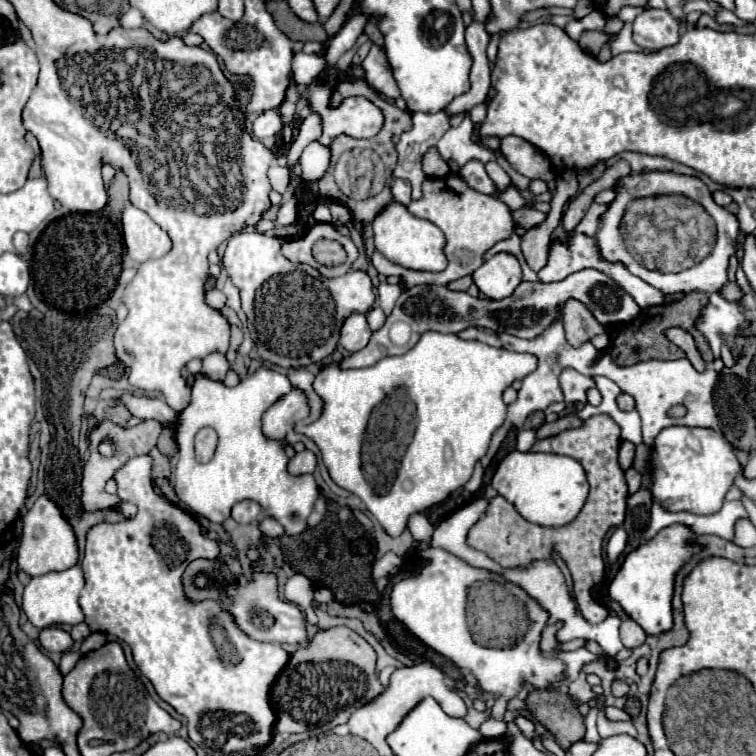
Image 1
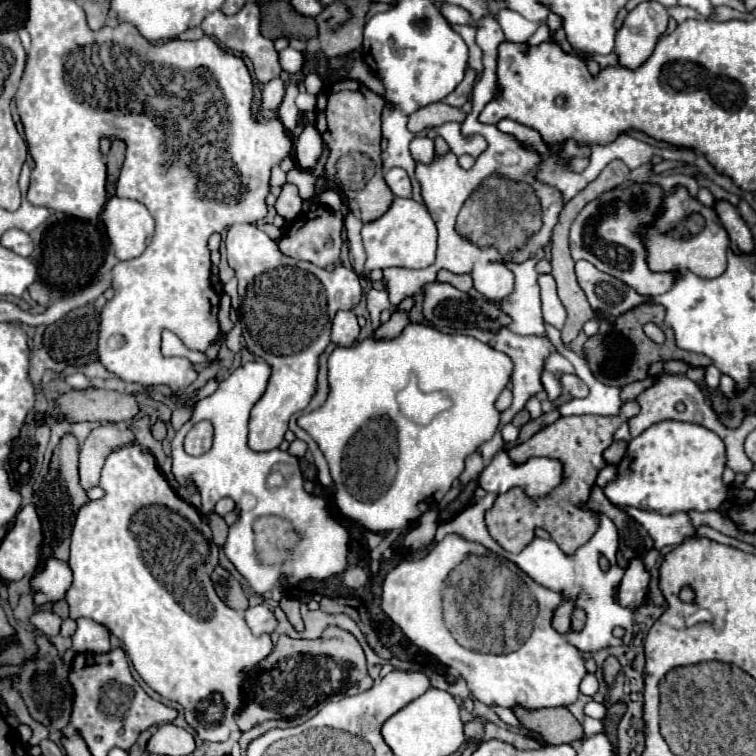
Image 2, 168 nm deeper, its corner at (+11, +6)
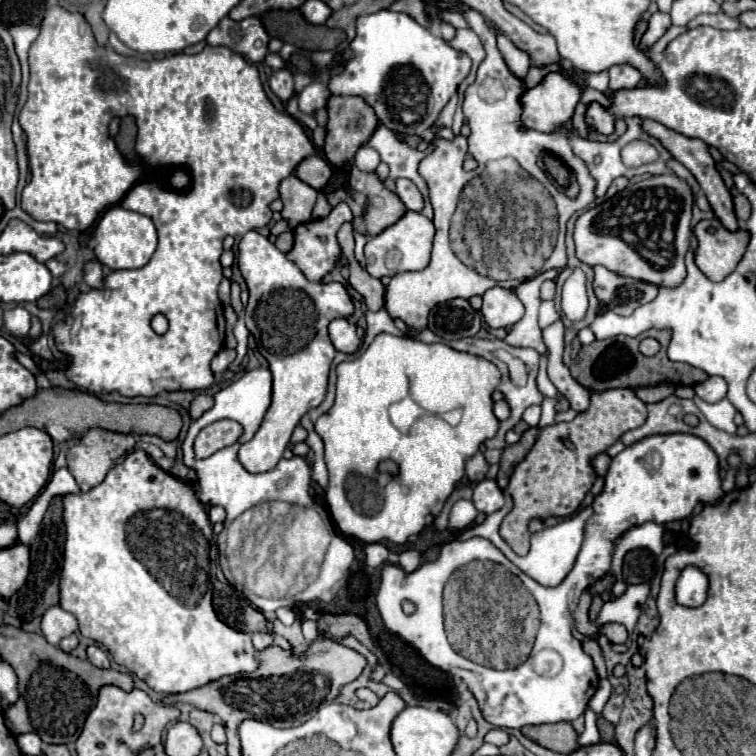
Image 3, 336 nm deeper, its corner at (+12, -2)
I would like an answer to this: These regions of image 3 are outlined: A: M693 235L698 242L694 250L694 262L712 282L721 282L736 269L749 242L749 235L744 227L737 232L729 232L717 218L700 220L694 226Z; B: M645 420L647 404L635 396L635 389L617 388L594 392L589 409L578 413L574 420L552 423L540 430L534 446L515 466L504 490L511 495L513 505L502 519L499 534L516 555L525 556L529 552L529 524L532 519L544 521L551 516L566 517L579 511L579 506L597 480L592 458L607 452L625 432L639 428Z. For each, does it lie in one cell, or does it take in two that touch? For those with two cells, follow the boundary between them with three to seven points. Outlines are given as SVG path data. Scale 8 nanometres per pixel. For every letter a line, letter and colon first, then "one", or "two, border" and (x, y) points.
A: one
B: one

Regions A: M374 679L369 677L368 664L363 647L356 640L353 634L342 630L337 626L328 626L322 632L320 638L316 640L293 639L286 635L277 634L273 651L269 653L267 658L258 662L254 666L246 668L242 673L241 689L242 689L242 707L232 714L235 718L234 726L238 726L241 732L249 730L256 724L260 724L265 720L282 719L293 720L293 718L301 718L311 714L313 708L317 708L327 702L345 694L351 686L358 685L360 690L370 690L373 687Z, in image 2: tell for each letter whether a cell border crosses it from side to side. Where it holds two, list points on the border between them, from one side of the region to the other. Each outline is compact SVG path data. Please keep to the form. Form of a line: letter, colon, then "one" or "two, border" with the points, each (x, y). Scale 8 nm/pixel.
A: one

